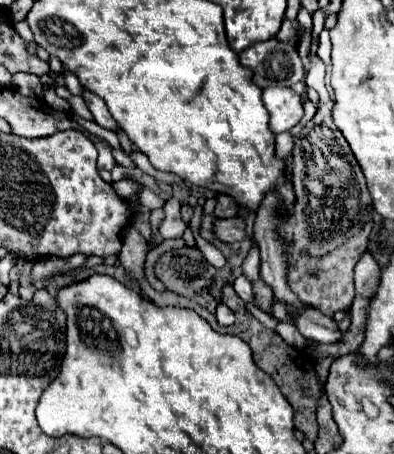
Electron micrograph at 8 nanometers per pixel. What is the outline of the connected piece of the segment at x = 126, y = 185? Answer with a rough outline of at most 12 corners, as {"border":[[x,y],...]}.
{"border":[[131,180],[111,183],[118,197],[125,199],[137,191]]}

